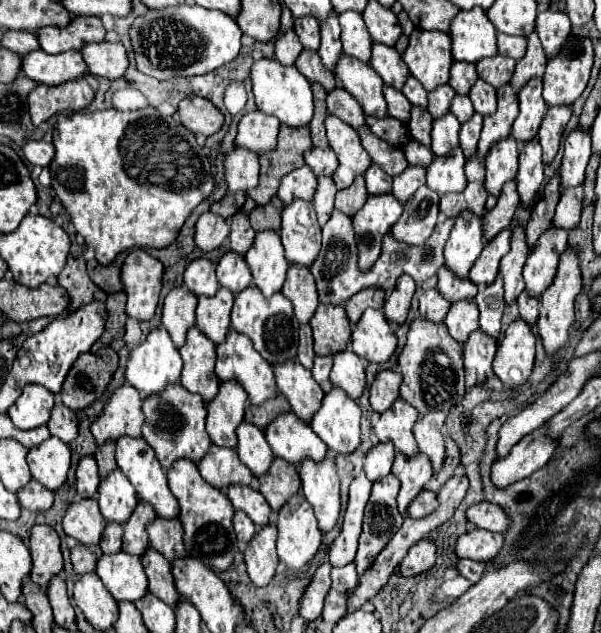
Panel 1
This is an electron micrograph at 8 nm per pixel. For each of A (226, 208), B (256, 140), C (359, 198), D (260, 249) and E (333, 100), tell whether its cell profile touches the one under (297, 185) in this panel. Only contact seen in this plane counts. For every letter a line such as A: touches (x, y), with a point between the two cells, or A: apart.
A: apart
B: apart
C: apart
D: apart
E: apart

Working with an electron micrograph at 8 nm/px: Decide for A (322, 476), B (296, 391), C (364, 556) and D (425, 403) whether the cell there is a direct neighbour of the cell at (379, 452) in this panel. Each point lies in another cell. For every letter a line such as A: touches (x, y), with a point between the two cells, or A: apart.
A: apart
B: apart
C: touches (381, 478)
D: apart

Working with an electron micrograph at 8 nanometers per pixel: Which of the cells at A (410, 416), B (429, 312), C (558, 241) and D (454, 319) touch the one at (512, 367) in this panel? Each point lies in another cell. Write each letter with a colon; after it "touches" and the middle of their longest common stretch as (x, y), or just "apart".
A: apart
B: apart
C: apart
D: apart

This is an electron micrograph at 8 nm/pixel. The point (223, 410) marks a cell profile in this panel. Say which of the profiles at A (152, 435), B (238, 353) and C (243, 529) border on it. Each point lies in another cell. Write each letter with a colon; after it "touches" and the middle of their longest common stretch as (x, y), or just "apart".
A: touches (205, 425)
B: touches (240, 386)
C: apart

